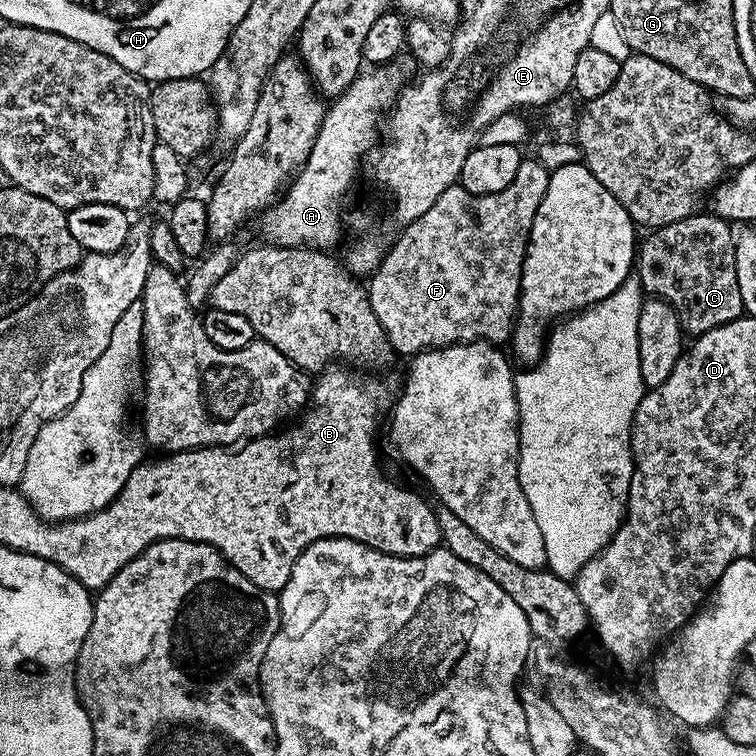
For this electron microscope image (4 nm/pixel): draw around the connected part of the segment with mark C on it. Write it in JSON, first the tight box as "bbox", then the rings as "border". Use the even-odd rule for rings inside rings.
{"bbox":[634,214,745,334],"border":[[[693,214],[682,218],[678,222],[670,222],[661,228],[653,228],[647,233],[645,240],[644,237],[639,241],[638,251],[634,261],[635,275],[640,278],[640,285],[645,290],[649,297],[657,300],[664,300],[670,306],[674,306],[674,310],[678,314],[680,324],[683,326],[685,333],[699,334],[702,332],[709,332],[712,328],[722,326],[726,322],[736,320],[739,316],[745,315],[744,307],[742,306],[742,294],[738,294],[738,270],[736,269],[736,237],[734,235],[734,228],[729,221],[724,220],[721,216],[714,216],[711,214]]]}

